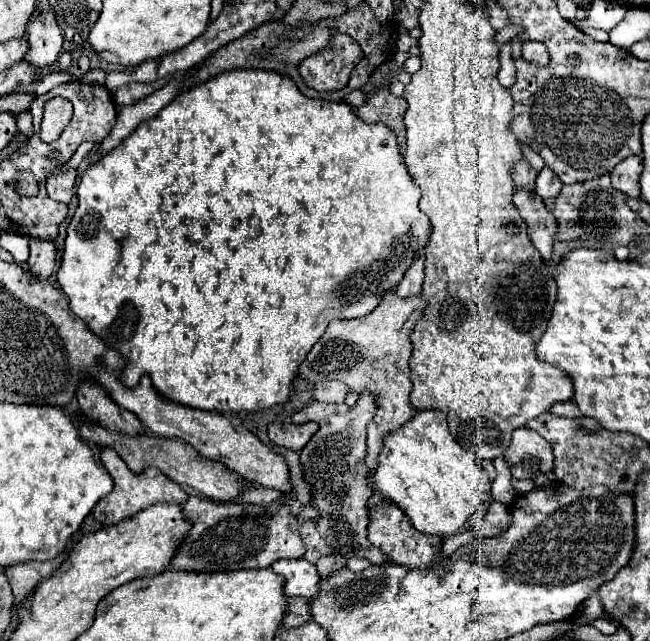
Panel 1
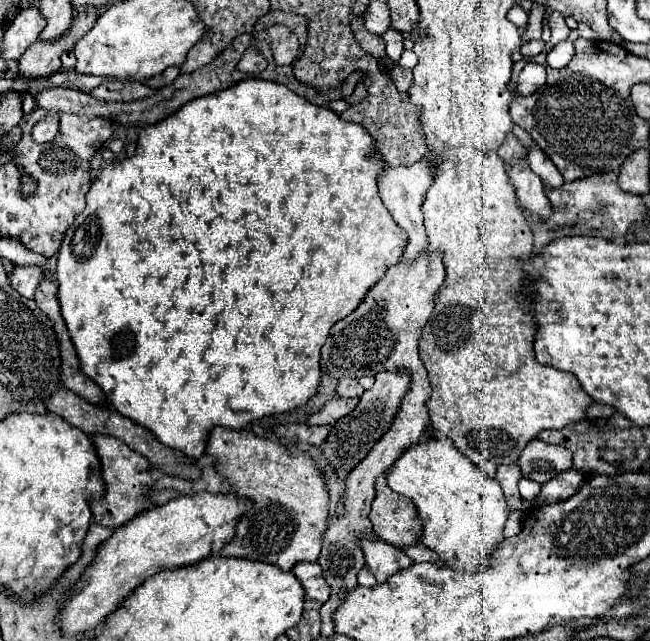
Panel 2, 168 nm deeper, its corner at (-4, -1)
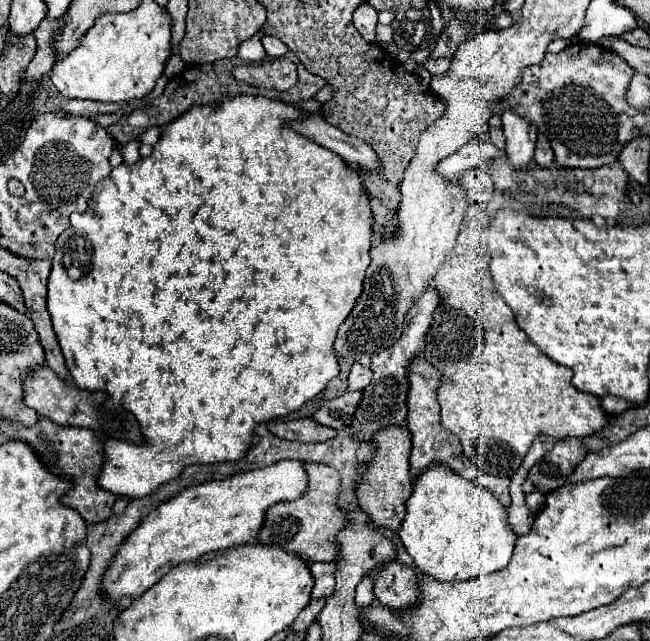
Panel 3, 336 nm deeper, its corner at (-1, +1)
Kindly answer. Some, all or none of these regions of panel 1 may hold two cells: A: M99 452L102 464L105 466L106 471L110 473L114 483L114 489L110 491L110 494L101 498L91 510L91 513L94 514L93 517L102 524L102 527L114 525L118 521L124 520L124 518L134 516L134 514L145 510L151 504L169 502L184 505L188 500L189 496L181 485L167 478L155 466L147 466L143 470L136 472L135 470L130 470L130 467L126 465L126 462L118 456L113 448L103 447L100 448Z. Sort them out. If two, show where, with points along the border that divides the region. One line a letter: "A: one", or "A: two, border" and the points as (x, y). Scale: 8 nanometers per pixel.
A: one

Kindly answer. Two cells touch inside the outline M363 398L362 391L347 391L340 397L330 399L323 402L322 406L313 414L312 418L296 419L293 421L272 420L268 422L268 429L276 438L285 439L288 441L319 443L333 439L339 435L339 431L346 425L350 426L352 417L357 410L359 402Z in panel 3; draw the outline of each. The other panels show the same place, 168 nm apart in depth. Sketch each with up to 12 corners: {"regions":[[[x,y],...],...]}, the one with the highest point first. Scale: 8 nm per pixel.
{"regions":[[[362,391],[323,402],[312,418],[341,431],[350,426]],[[313,418],[272,420],[267,425],[276,438],[319,443],[338,430]]]}

